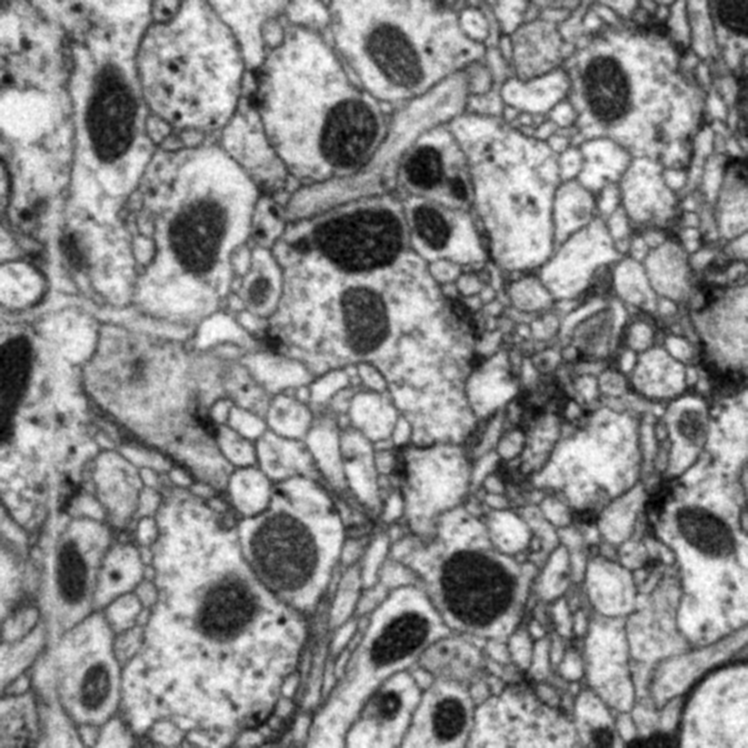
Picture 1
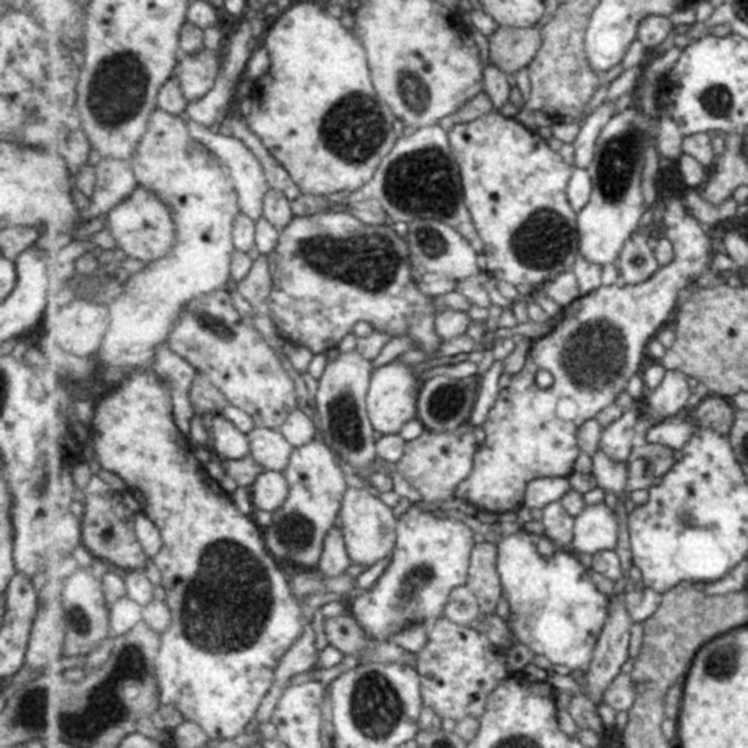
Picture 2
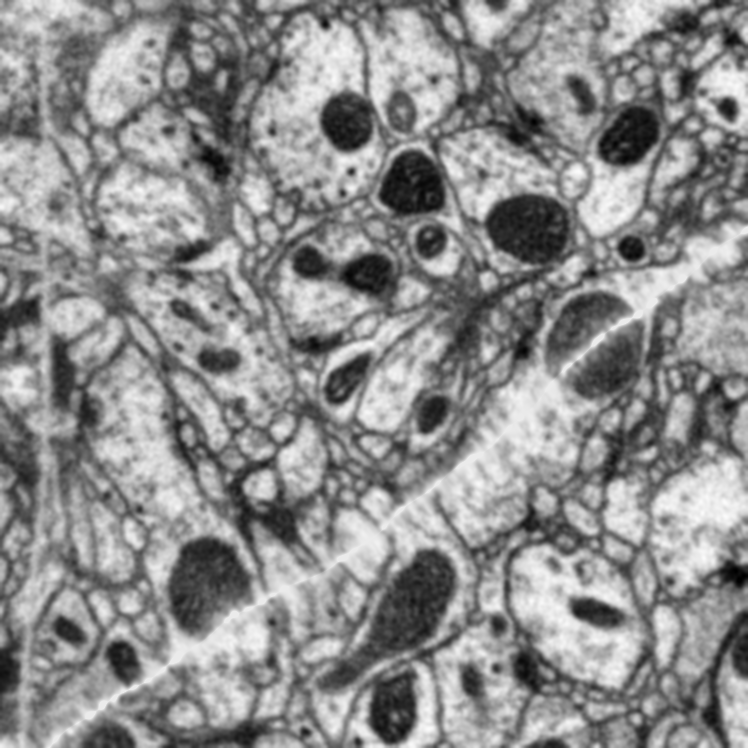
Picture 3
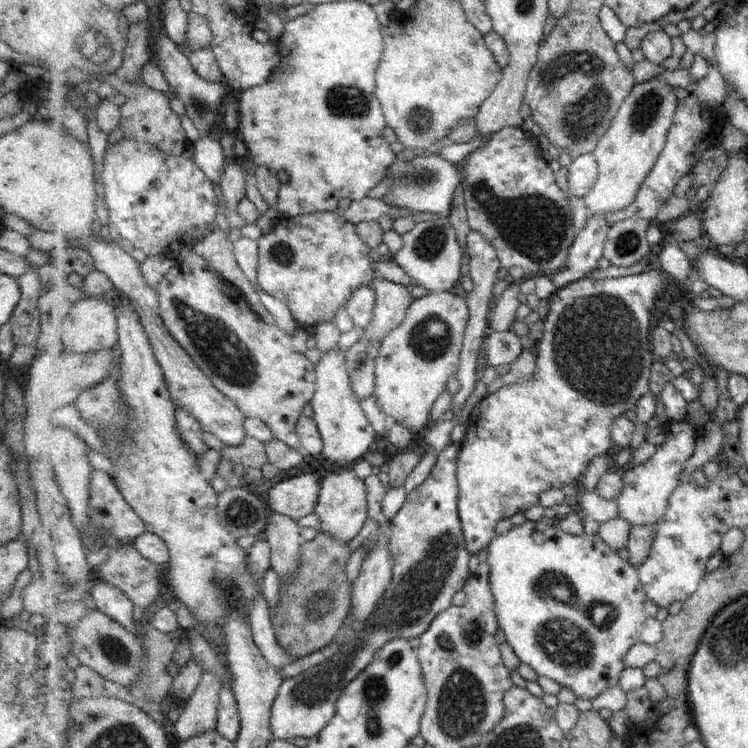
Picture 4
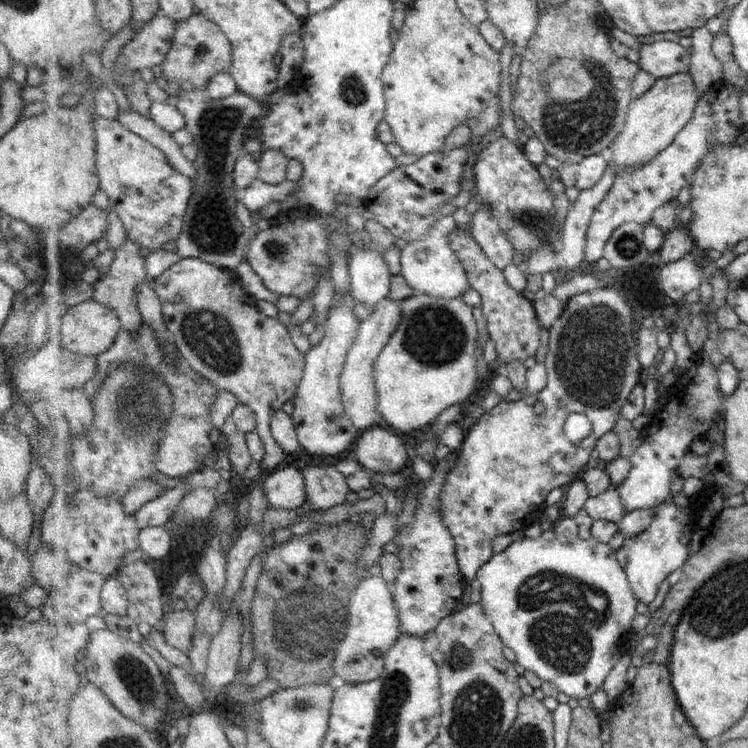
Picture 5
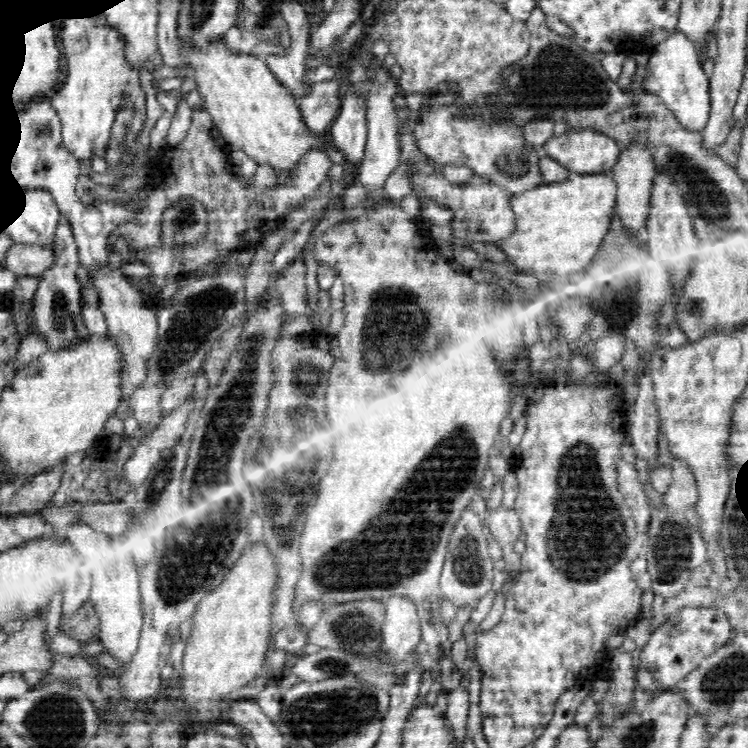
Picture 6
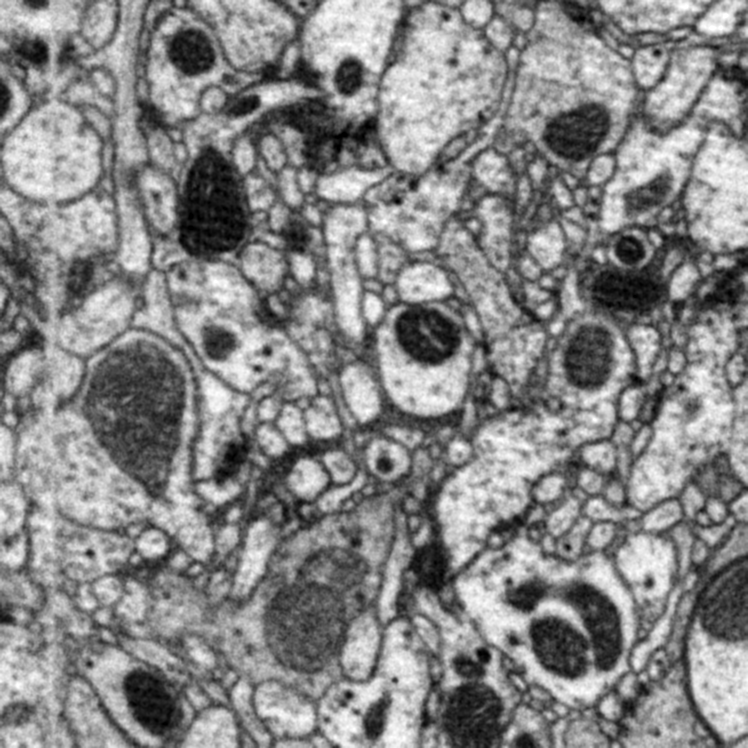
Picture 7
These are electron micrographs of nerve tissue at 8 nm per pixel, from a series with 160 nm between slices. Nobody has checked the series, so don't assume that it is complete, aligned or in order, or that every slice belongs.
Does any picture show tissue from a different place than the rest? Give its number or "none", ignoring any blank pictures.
6

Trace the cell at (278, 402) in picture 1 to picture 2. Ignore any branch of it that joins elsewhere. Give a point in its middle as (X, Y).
(301, 429)

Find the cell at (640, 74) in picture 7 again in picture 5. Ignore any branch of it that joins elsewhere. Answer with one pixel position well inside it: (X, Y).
(661, 59)

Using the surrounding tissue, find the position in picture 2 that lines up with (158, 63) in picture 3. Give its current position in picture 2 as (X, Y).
(160, 58)

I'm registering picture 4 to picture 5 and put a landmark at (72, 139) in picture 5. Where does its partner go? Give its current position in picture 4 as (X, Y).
(76, 137)

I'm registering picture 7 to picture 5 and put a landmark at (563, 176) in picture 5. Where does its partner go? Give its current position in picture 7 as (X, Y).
(564, 180)

